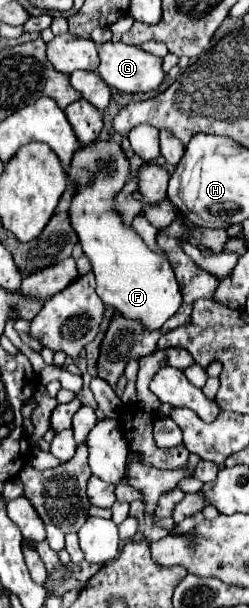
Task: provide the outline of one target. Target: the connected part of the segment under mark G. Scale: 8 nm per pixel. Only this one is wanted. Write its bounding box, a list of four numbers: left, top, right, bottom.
[98,43,166,93]

